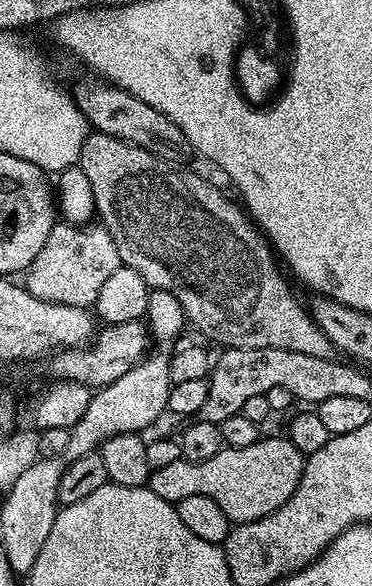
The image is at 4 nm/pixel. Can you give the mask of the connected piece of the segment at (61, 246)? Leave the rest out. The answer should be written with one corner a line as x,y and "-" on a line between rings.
64,221
54,222
53,236
46,241
43,249
39,249
35,261
24,272
23,286
39,301
89,309
96,304
99,289
103,289
107,277
111,277
111,273
122,266
121,258
106,227
78,226
77,243
71,236
65,235
68,231
71,231
70,224

